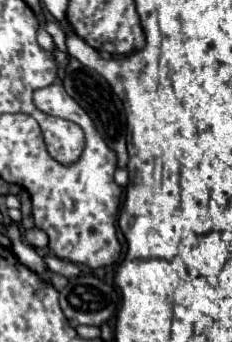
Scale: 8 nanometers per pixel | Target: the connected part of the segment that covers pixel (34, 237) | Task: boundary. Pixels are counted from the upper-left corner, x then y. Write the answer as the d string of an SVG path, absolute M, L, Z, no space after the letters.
M29 229L25 231L25 239L29 245L33 245L35 249L43 249L47 247L47 235L41 229Z

